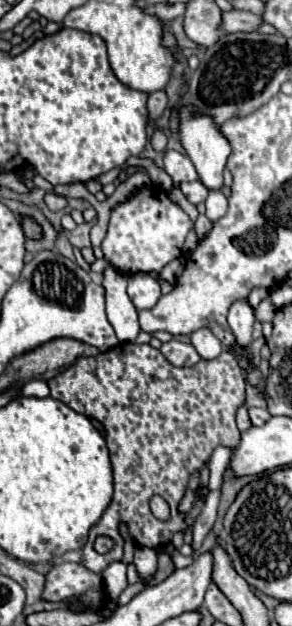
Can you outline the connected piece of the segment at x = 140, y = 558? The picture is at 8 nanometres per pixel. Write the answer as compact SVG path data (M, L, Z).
M137 547L133 563L137 567L137 573L139 573L141 581L147 585L157 571L157 553L149 547Z

